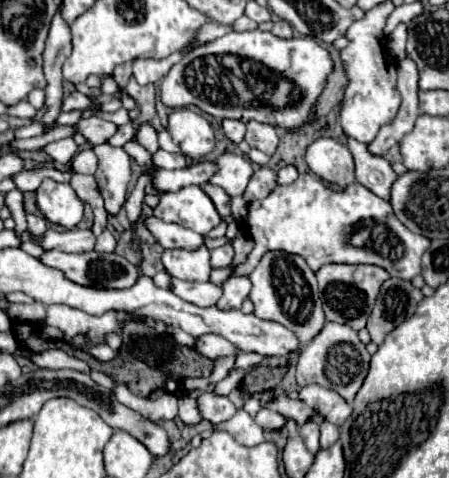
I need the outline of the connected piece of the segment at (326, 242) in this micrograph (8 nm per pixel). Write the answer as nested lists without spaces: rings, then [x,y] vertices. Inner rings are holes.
[[[301,173],[291,185],[275,187],[265,199],[249,203],[245,229],[255,243],[247,261],[233,269],[233,275],[249,275],[267,251],[301,255],[313,271],[327,263],[365,263],[389,271],[391,277],[413,279],[421,273],[421,255],[429,239],[409,231],[393,213],[391,203],[355,183],[345,191],[333,191],[311,173]],[[361,221],[361,241],[353,239]]]

